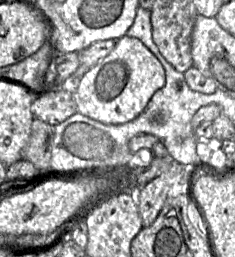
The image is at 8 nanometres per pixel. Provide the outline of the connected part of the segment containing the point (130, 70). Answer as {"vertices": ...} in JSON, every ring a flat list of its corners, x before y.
{"vertices":[[124,35,114,49,85,72,74,91,77,113,103,124,117,125,135,119,152,95,165,84,165,72,158,59,137,38]]}

